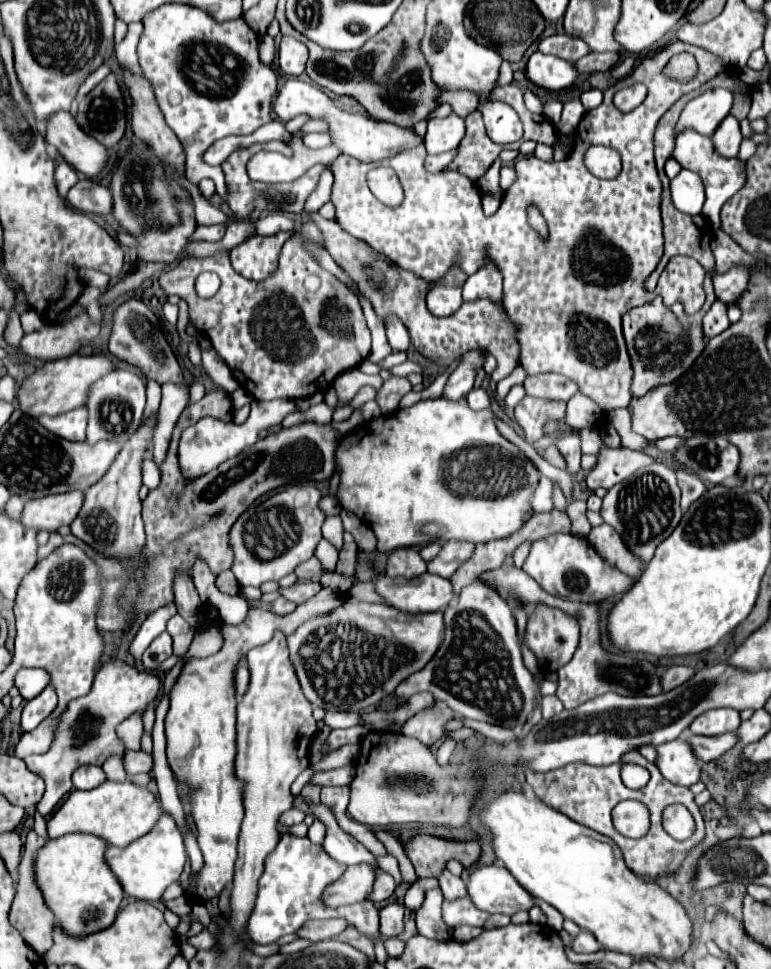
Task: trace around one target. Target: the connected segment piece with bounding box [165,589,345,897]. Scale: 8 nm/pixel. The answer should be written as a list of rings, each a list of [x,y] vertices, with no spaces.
[[[321,589],[317,593],[317,597],[313,597],[313,601],[307,601],[305,605],[299,605],[293,613],[285,615],[285,617],[277,617],[273,613],[269,613],[267,609],[249,609],[247,619],[237,625],[237,627],[229,627],[229,625],[221,625],[221,633],[223,633],[223,649],[211,657],[205,659],[191,659],[189,663],[185,663],[175,687],[171,689],[171,707],[167,711],[165,717],[165,735],[167,735],[167,761],[171,771],[175,773],[175,779],[189,789],[189,815],[195,821],[197,827],[197,841],[203,853],[203,867],[197,873],[191,873],[189,877],[189,887],[193,889],[191,893],[211,893],[211,897],[217,897],[231,881],[235,875],[235,861],[237,861],[237,835],[239,835],[239,827],[243,821],[243,791],[245,791],[245,781],[241,781],[235,775],[235,757],[237,757],[237,741],[235,741],[235,689],[233,689],[233,673],[237,667],[237,661],[251,649],[257,645],[267,643],[275,629],[281,631],[283,635],[289,635],[297,629],[297,625],[305,623],[311,615],[317,613],[329,613],[333,611],[337,605],[343,605],[343,595],[341,591],[333,591],[333,589]]]

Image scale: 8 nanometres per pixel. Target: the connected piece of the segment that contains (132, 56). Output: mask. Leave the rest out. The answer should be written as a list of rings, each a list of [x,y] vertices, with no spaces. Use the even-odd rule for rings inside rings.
[[[129,23],[129,31],[125,35],[125,39],[115,45],[115,55],[117,55],[117,61],[127,67],[133,75],[139,75],[143,77],[143,69],[139,65],[139,57],[137,57],[137,45],[139,45],[139,39],[143,35],[143,25],[141,23]]]

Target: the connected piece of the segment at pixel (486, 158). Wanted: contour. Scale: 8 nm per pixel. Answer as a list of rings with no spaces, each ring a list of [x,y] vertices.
[[[481,111],[471,113],[465,119],[465,123],[467,123],[467,133],[459,145],[459,153],[457,153],[455,161],[445,169],[459,171],[459,173],[471,177],[471,181],[477,181],[491,167],[491,163],[497,159],[497,155],[501,153],[503,147],[493,143],[487,137]]]

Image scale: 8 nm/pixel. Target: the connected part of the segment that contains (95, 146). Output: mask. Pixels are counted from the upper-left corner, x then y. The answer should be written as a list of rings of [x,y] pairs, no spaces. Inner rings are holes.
[[[57,113],[57,117],[47,121],[47,141],[57,147],[73,169],[89,179],[101,175],[109,165],[107,147],[85,133],[71,113]]]

